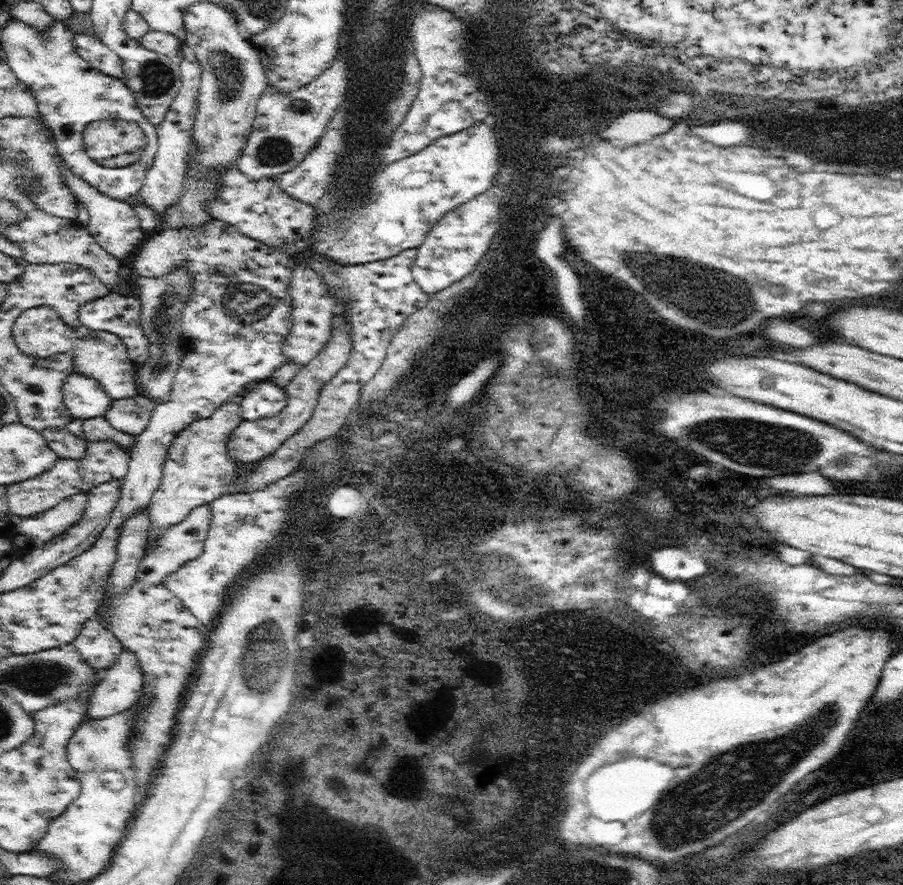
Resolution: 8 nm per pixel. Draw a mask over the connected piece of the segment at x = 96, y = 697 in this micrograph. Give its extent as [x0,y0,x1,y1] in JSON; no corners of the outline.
[87,650,145,720]

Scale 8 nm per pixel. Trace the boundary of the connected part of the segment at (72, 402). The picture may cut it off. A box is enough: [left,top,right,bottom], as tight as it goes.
[65,374,115,420]

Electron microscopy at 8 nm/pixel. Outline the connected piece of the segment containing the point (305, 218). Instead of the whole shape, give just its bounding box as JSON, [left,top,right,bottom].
[207,160,315,250]

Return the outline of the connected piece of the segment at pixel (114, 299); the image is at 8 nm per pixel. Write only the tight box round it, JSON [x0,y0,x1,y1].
[79,294,149,366]

